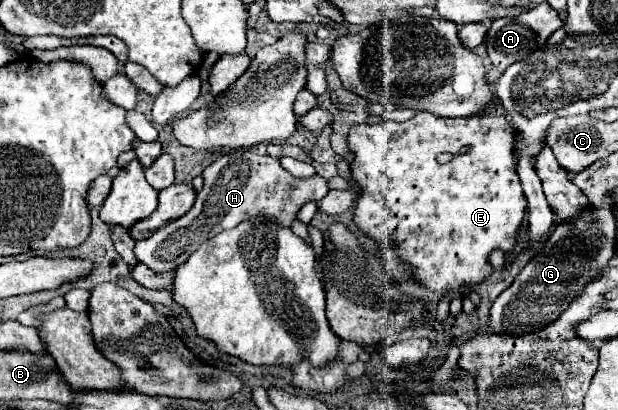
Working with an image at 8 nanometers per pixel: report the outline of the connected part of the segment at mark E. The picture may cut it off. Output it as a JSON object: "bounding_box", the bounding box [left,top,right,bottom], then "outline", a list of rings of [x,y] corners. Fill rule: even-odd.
{"bounding_box":[348,100,526,302],"outline":[[[496,100],[490,108],[484,108],[478,114],[472,114],[468,118],[436,118],[430,112],[416,112],[414,118],[406,120],[406,122],[380,122],[380,124],[358,124],[352,126],[350,134],[348,134],[348,150],[352,152],[352,164],[350,164],[350,172],[352,172],[352,180],[356,182],[356,186],[360,188],[358,200],[356,200],[356,210],[354,210],[354,224],[370,238],[380,240],[382,244],[382,252],[384,258],[386,252],[390,248],[398,248],[400,260],[406,262],[410,268],[414,268],[412,280],[430,288],[432,292],[438,292],[444,300],[452,302],[454,298],[466,298],[468,288],[484,282],[486,278],[492,276],[494,268],[488,262],[488,256],[492,250],[502,250],[504,254],[510,254],[514,250],[514,242],[520,234],[520,226],[522,226],[522,218],[526,212],[526,200],[524,200],[524,192],[520,188],[520,178],[516,176],[516,160],[512,156],[512,140],[516,140],[514,132],[512,132],[512,124],[508,120],[508,114],[504,110],[504,106],[500,104],[500,100]],[[442,152],[450,152],[454,154],[454,160],[448,164],[438,164],[436,156]]]}

